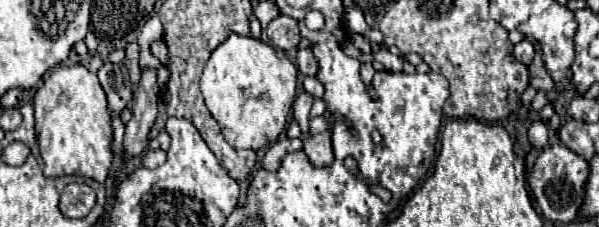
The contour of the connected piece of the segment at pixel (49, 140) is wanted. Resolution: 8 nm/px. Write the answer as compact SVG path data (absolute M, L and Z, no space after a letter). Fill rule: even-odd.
M83 64L57 68L37 90L33 108L43 174L47 178L79 174L105 182L113 164L113 128L107 110L107 96L97 74L89 72Z

